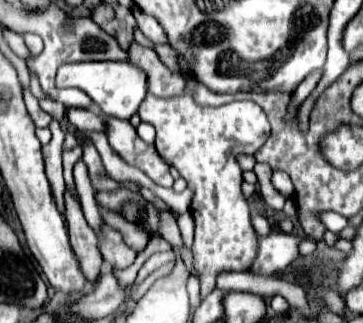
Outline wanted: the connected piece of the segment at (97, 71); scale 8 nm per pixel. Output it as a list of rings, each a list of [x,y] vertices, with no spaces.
[[[84,61],[84,63],[66,63],[58,69],[56,77],[58,87],[76,87],[82,89],[108,117],[130,119],[144,95],[146,95],[146,73],[128,63],[128,61]]]

